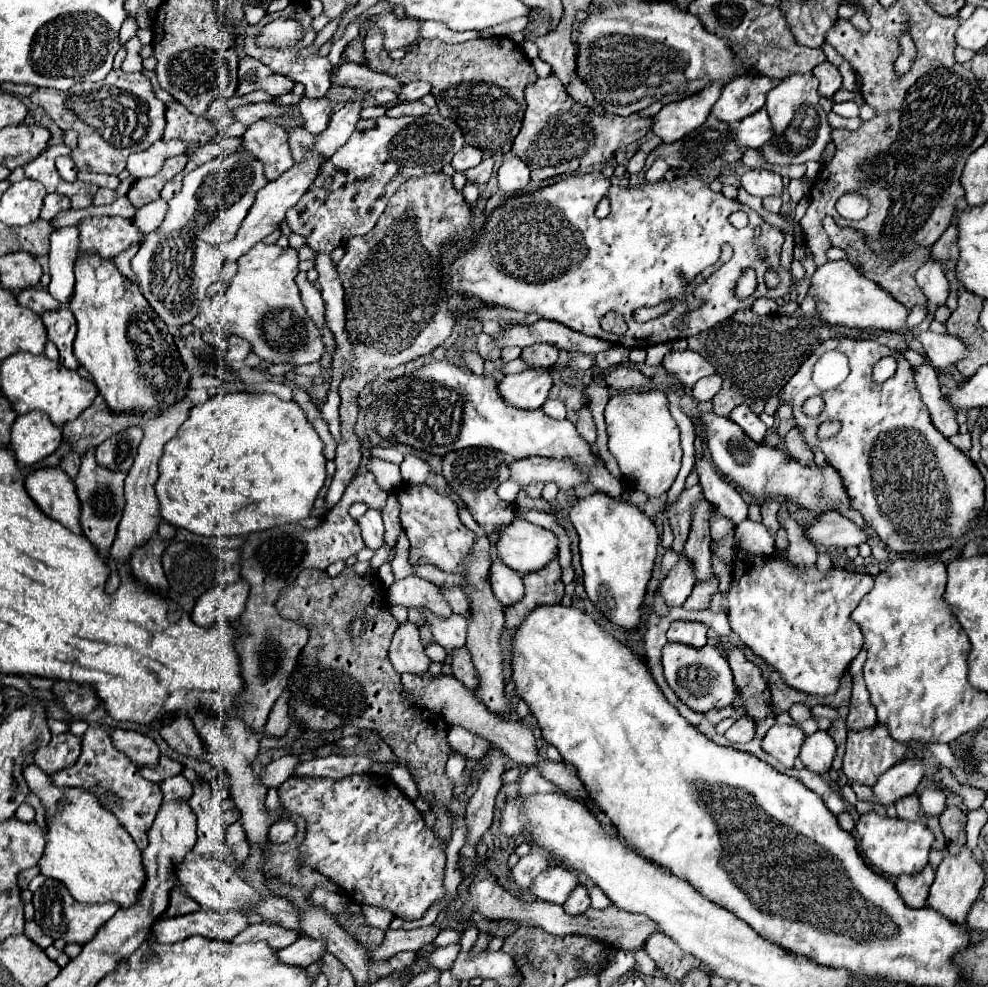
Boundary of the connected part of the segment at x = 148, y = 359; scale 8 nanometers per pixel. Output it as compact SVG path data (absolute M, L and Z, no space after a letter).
M82 256L74 262L76 272L76 288L70 304L72 314L78 322L78 334L74 340L74 356L76 360L90 372L98 394L106 400L108 410L116 414L158 414L166 406L174 406L182 398L186 398L190 390L190 372L182 364L182 356L174 344L174 338L164 324L164 320L150 308L140 288L124 278L112 260L100 260L98 256Z

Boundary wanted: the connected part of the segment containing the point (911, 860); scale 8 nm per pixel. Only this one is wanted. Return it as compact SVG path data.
M874 810L860 814L854 832L864 858L890 880L896 880L902 874L920 872L928 864L928 852L934 844L934 832L930 832L926 822L910 822L898 816L880 816Z

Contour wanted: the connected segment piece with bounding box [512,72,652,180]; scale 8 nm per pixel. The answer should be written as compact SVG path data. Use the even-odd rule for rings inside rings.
M554 72L546 78L538 78L534 84L528 84L524 98L526 112L522 128L512 144L512 152L530 166L532 180L576 174L592 164L612 162L618 148L626 148L628 144L644 138L652 128L650 116L636 114L628 118L604 118L602 114L592 112L586 104L572 100Z

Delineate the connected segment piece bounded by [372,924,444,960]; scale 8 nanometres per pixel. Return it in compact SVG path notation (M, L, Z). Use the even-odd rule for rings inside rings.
M444 924L440 926L426 926L426 928L416 928L416 930L386 930L386 938L380 944L380 948L376 948L376 952L372 952L372 958L376 960L388 960L390 956L404 952L404 950L418 950L424 944L430 944L432 938L440 932Z

